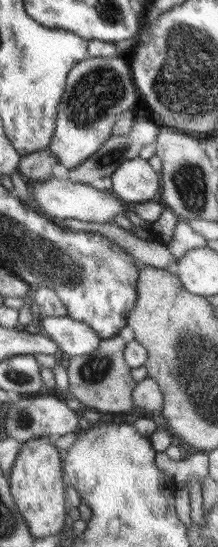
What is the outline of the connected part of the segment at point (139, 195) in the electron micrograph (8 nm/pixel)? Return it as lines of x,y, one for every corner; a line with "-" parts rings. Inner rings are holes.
141,157
122,163
111,175
112,192
129,206
154,200
160,192
160,174

